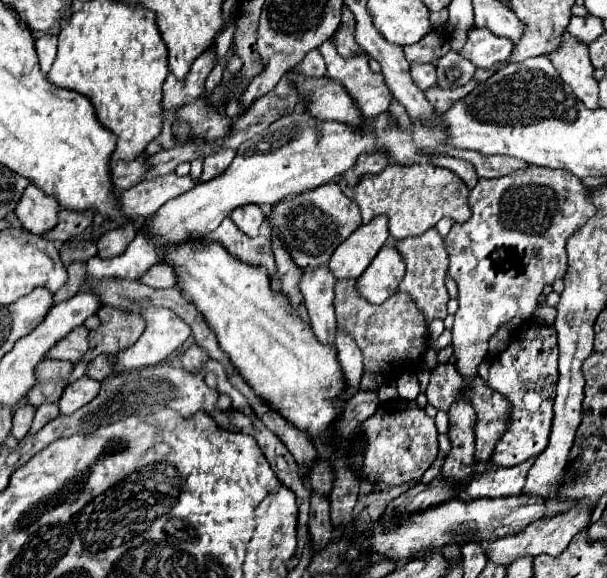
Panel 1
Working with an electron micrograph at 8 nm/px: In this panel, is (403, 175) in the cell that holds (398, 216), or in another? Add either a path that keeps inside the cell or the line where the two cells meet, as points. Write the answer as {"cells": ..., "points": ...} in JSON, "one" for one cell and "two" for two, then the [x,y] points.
{"cells":"one","points":[[416,194]]}

